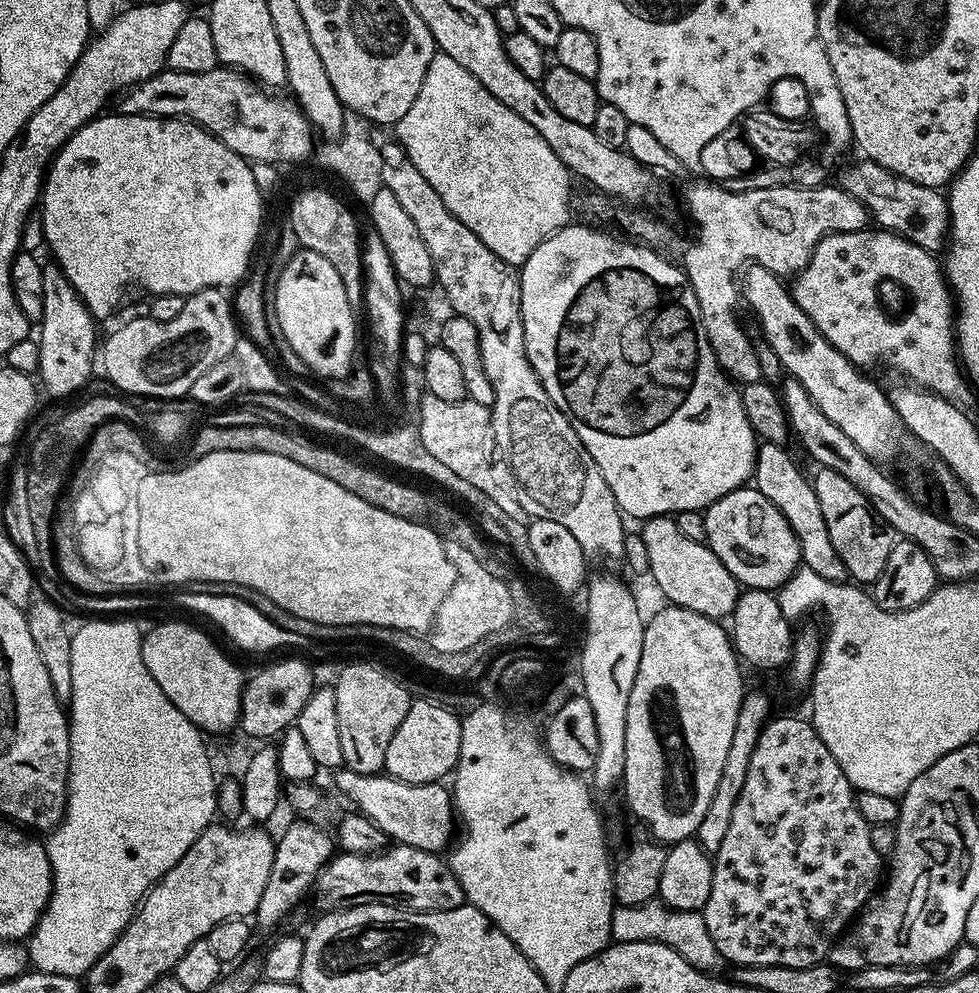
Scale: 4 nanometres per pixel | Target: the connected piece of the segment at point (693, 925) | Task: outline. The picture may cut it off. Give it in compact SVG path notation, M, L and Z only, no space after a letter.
M663 902L639 904L638 906L616 906L612 910L612 940L616 942L638 942L653 940L659 944L670 946L690 966L699 972L711 973L722 964L718 946L714 946L714 938L710 938L710 930L706 930L706 922L700 912L683 912L674 910Z

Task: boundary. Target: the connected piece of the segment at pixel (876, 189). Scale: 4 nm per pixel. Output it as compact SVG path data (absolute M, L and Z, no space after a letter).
M863 158L857 160L857 164L852 164L845 170L842 186L851 196L858 198L858 202L862 202L862 206L866 206L869 217L871 217L875 223L877 220L877 222L880 223L877 225L879 225L883 231L898 234L902 238L914 242L914 246L922 246L922 250L933 254L943 253L950 239L947 195L939 188L931 188L930 186L922 186L921 184L910 182L906 178L902 178L882 166L878 166L872 160Z

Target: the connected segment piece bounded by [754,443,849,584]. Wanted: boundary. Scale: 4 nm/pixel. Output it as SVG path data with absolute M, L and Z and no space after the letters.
M761 443L757 447L754 486L781 511L782 516L786 518L786 522L797 536L803 567L814 570L814 574L818 574L830 582L845 583L849 579L846 562L842 562L842 558L838 558L838 550L834 550L834 542L830 542L830 530L826 530L826 518L822 518L822 505L818 503L818 494L814 490L811 479L807 475L804 477L803 470L796 465L795 458L787 452L788 450L782 444Z

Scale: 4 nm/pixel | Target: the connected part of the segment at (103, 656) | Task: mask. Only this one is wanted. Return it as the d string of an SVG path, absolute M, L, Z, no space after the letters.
M92 618L89 624L72 632L70 659L74 690L70 705L70 723L68 737L70 738L70 762L68 763L68 801L64 807L64 819L52 829L46 840L50 866L52 867L52 893L48 905L44 908L36 928L27 941L28 959L31 967L38 972L50 974L66 974L67 976L83 977L114 946L114 942L122 934L122 930L136 915L141 900L148 895L149 888L169 872L174 865L190 850L194 841L213 823L212 815L216 812L217 776L213 774L210 761L207 758L209 745L199 728L162 694L162 686L154 682L150 670L146 670L146 662L142 658L142 628L132 621L132 618Z

